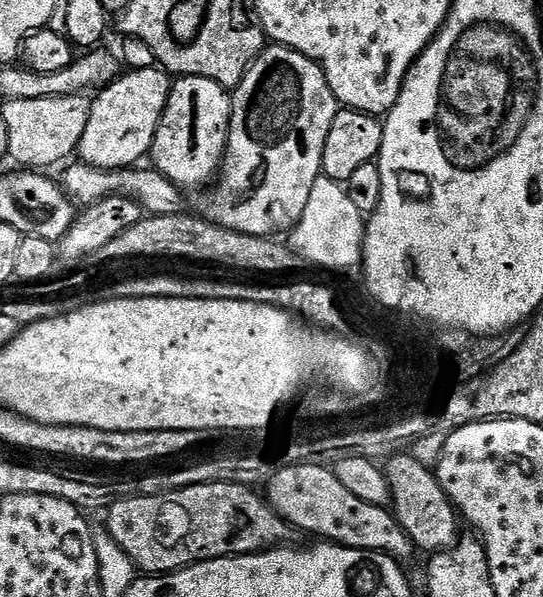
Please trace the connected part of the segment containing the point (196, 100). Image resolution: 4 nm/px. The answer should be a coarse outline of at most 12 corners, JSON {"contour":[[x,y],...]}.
{"contour":[[174,79],[149,158],[180,191],[216,181],[231,100]]}

